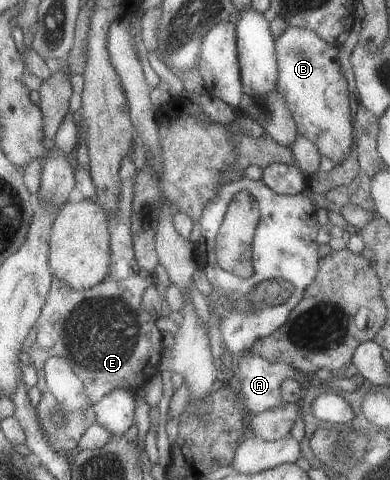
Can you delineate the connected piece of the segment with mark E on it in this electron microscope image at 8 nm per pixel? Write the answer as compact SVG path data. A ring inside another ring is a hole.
M131 152L124 156L121 160L118 178L120 178L120 186L118 186L118 210L114 214L107 214L106 222L108 222L110 260L109 268L106 276L86 290L74 290L70 286L66 286L62 280L53 278L50 283L48 294L46 295L45 303L42 305L40 316L34 322L34 326L30 327L29 336L24 338L20 344L21 352L26 353L32 361L31 365L36 370L38 390L43 394L40 397L40 402L35 408L38 424L40 424L46 442L52 450L56 452L64 452L72 454L75 452L77 442L80 440L84 430L96 421L95 414L88 406L86 410L80 412L72 412L69 415L56 404L56 400L47 395L48 388L42 377L42 368L45 360L52 356L60 356L66 358L69 366L78 380L84 386L86 398L91 405L96 404L105 394L116 389L126 389L130 392L135 392L144 386L159 370L159 362L163 353L163 344L161 343L160 331L154 325L155 318L151 314L144 312L142 308L142 294L148 286L154 284L154 275L151 272L146 272L138 266L134 258L132 239L130 232L130 216L131 216L131 200L133 197L134 174L136 167L132 162ZM52 412L65 416L66 421L62 426L56 427L52 422Z

